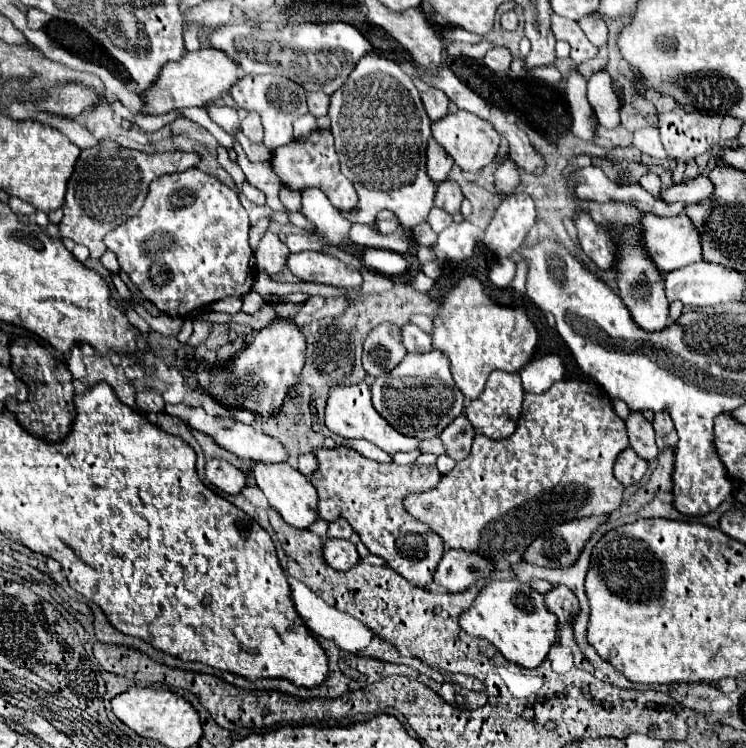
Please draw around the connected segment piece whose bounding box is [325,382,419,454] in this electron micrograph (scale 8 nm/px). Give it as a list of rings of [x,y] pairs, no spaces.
[[[359,382],[359,384],[351,384],[351,386],[335,386],[329,392],[327,398],[327,408],[325,408],[325,426],[333,432],[339,434],[343,438],[363,438],[369,440],[371,444],[379,446],[381,450],[385,450],[387,454],[395,454],[395,452],[409,452],[419,448],[419,442],[415,438],[407,438],[399,432],[395,432],[395,428],[391,428],[373,408],[371,404],[371,390],[367,382]]]

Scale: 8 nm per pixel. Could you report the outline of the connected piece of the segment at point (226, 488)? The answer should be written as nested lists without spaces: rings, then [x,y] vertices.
[[[209,458],[207,466],[205,466],[205,474],[213,486],[217,486],[219,490],[223,490],[227,494],[239,494],[245,488],[243,472],[237,466],[229,464],[227,460]]]

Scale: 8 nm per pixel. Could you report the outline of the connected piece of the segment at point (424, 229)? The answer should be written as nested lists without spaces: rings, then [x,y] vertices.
[[[427,222],[421,224],[421,226],[415,226],[413,234],[415,234],[417,244],[421,244],[421,246],[433,246],[435,244],[435,236],[437,234],[431,230],[431,226]]]

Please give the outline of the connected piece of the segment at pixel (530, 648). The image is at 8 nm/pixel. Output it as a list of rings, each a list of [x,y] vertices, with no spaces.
[[[493,580],[483,586],[473,604],[461,612],[459,626],[469,636],[491,642],[509,662],[525,668],[537,668],[547,658],[557,634],[557,618],[547,612],[543,596],[519,580]]]

